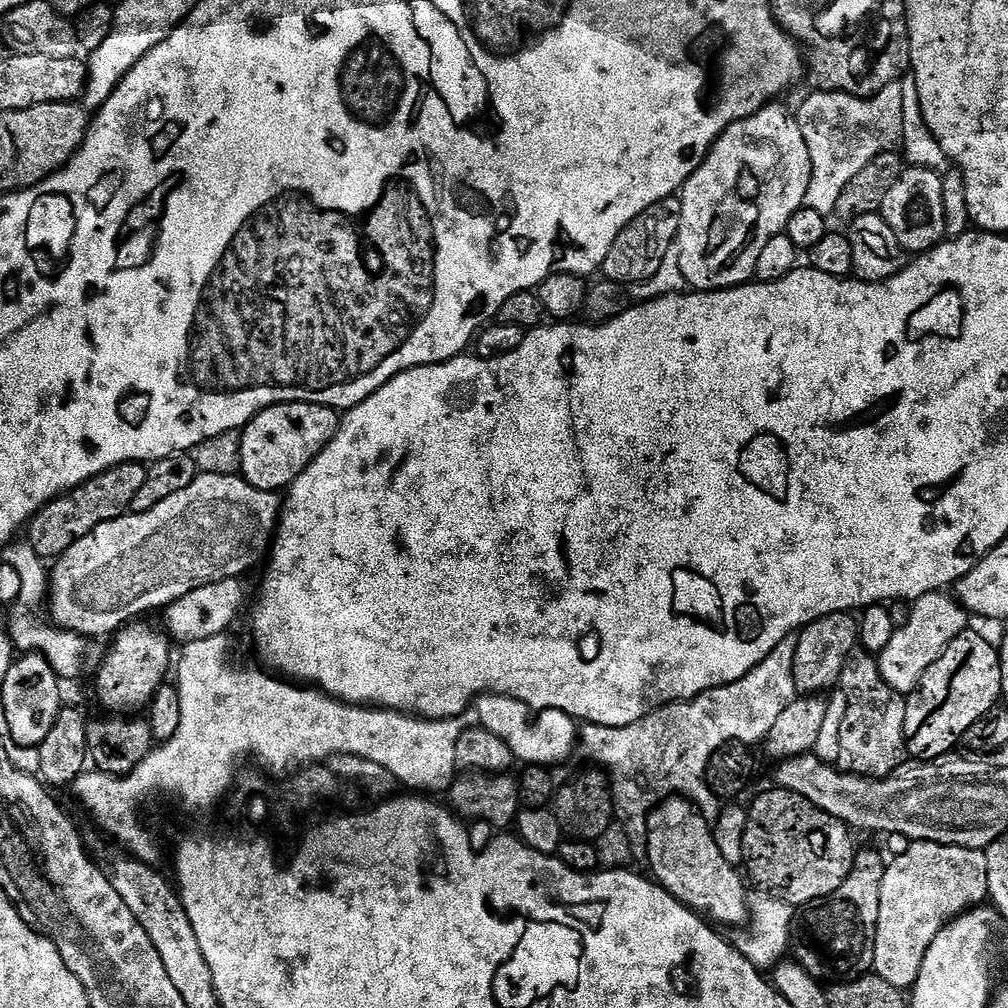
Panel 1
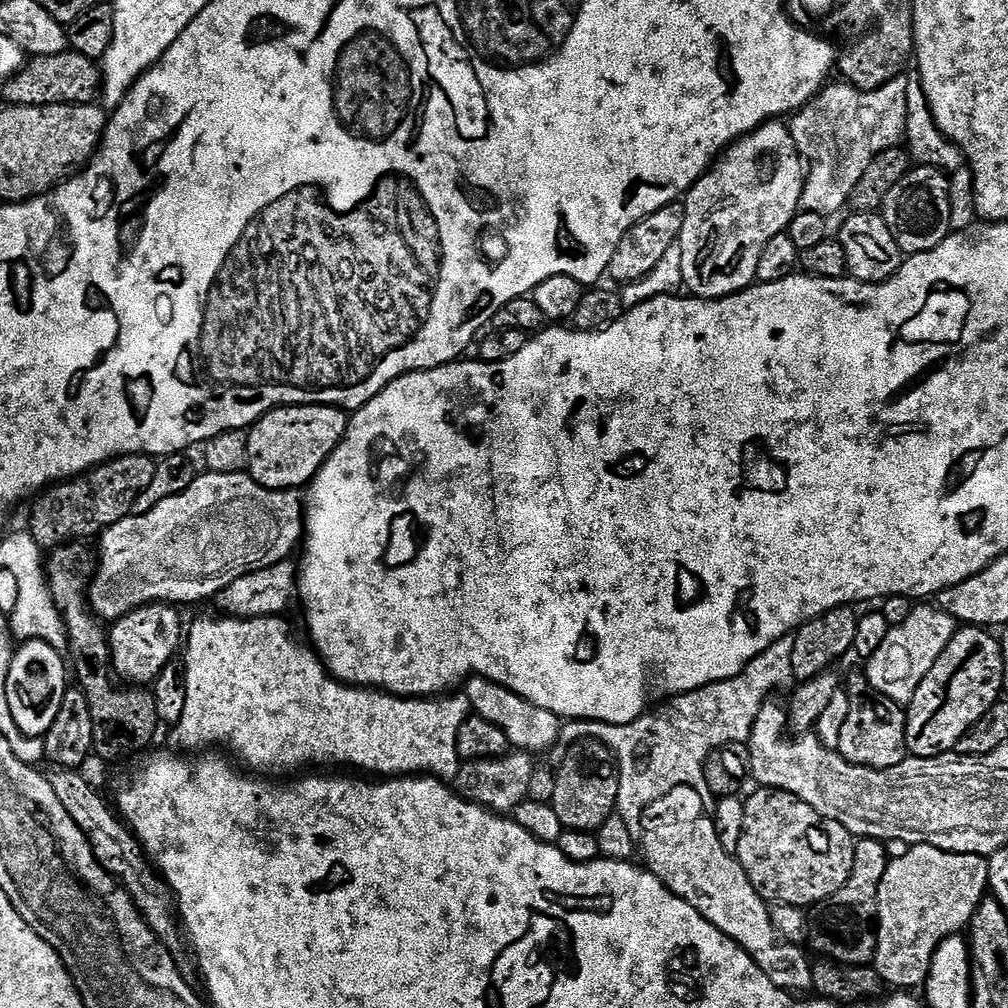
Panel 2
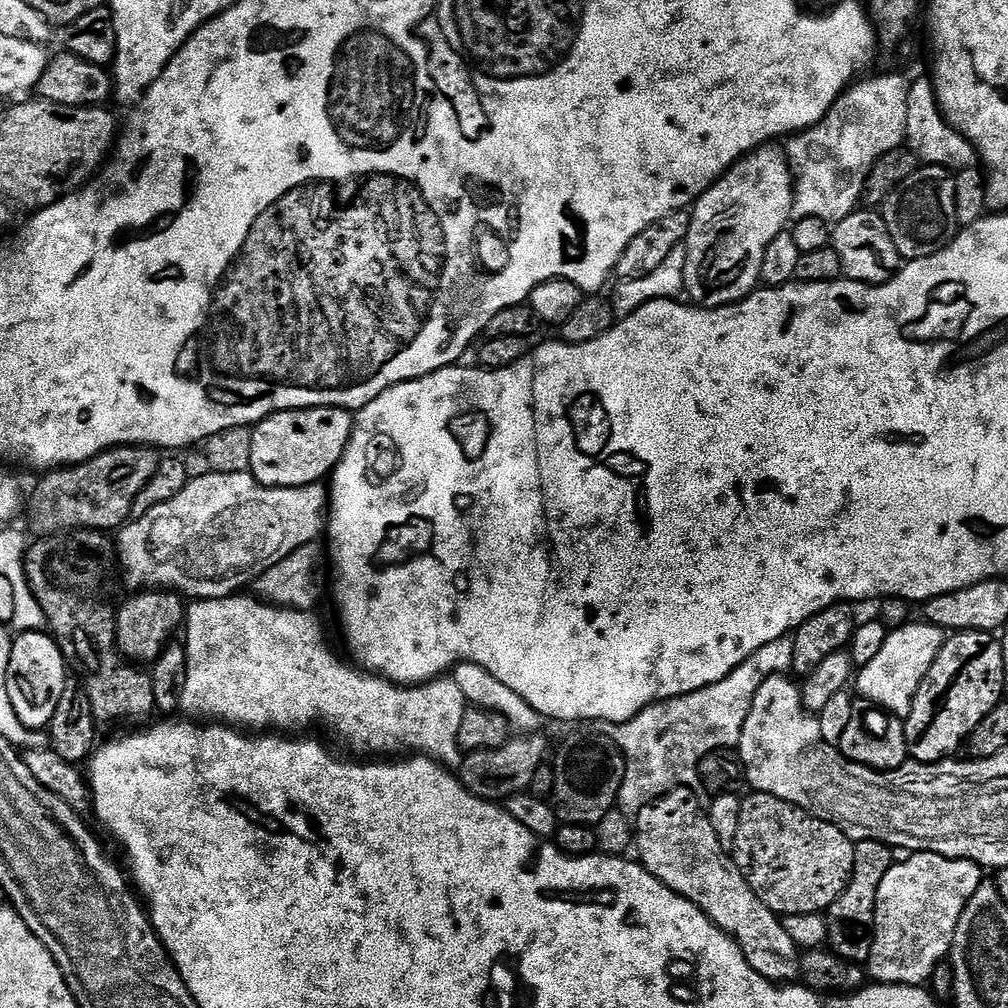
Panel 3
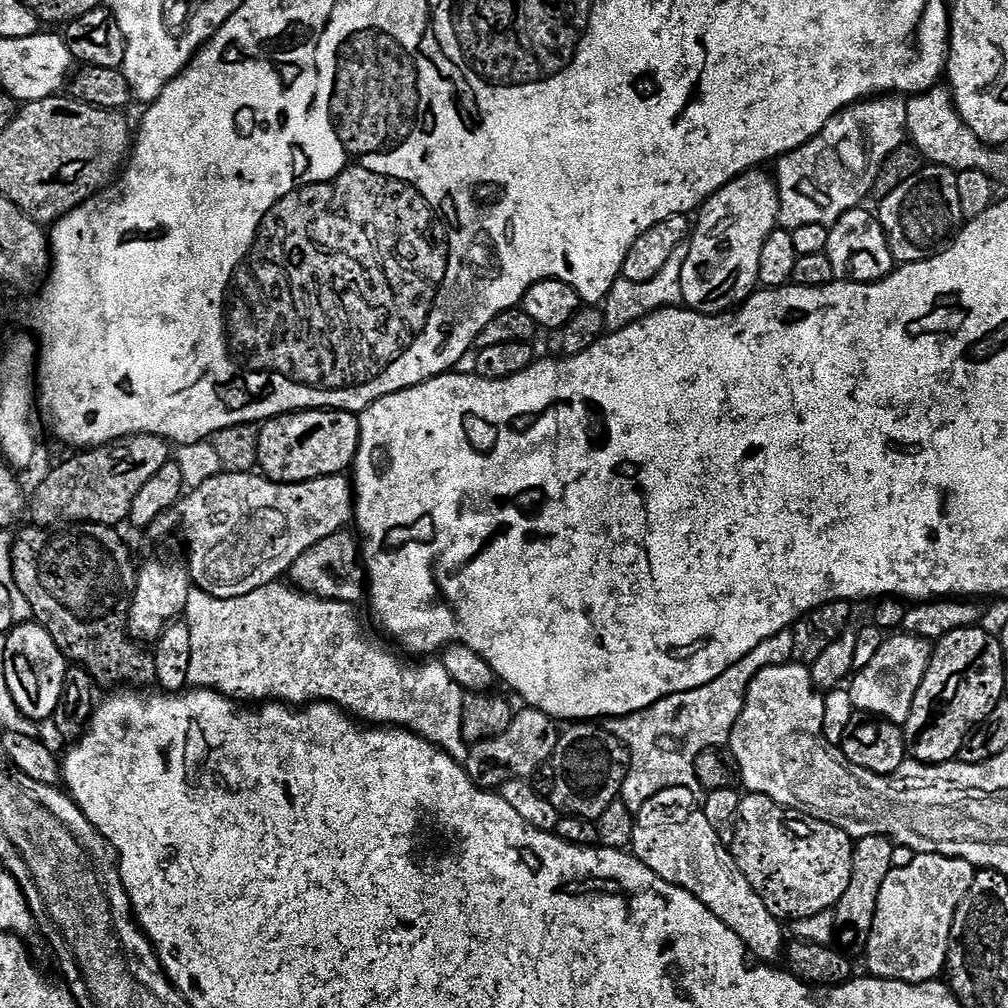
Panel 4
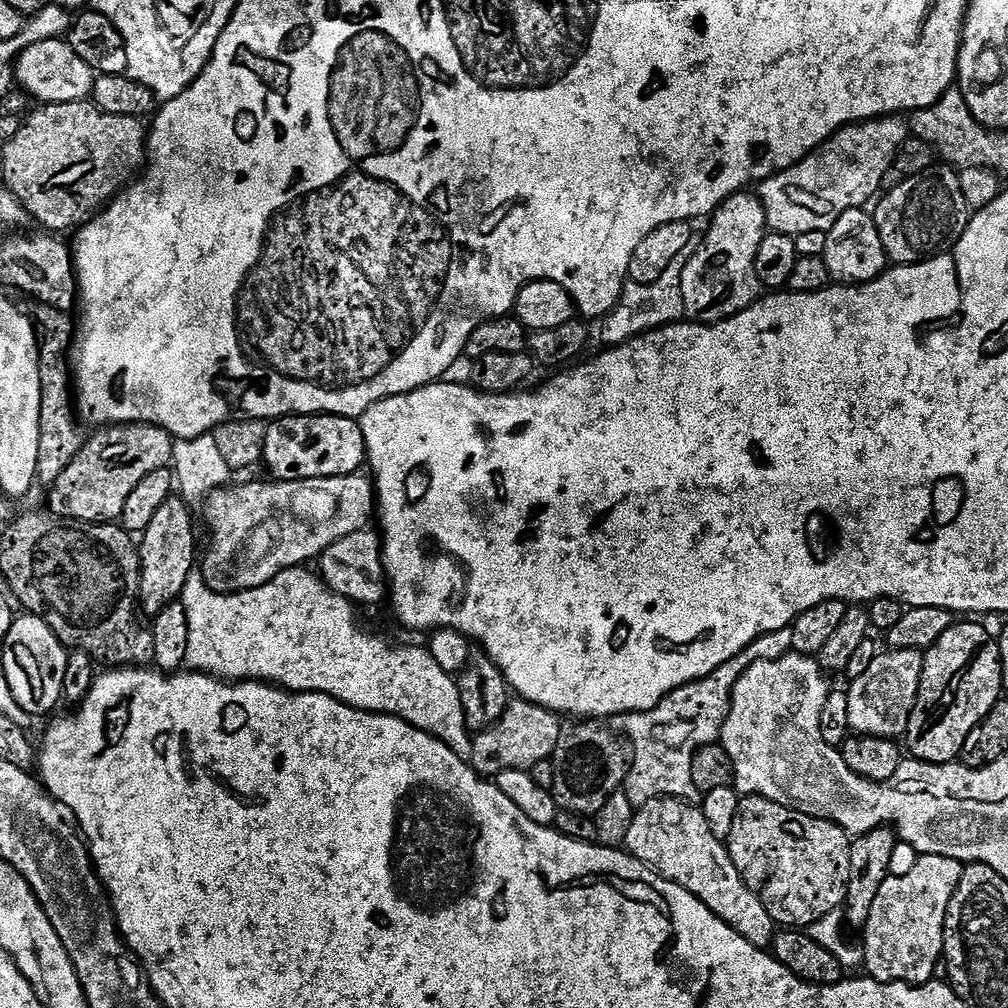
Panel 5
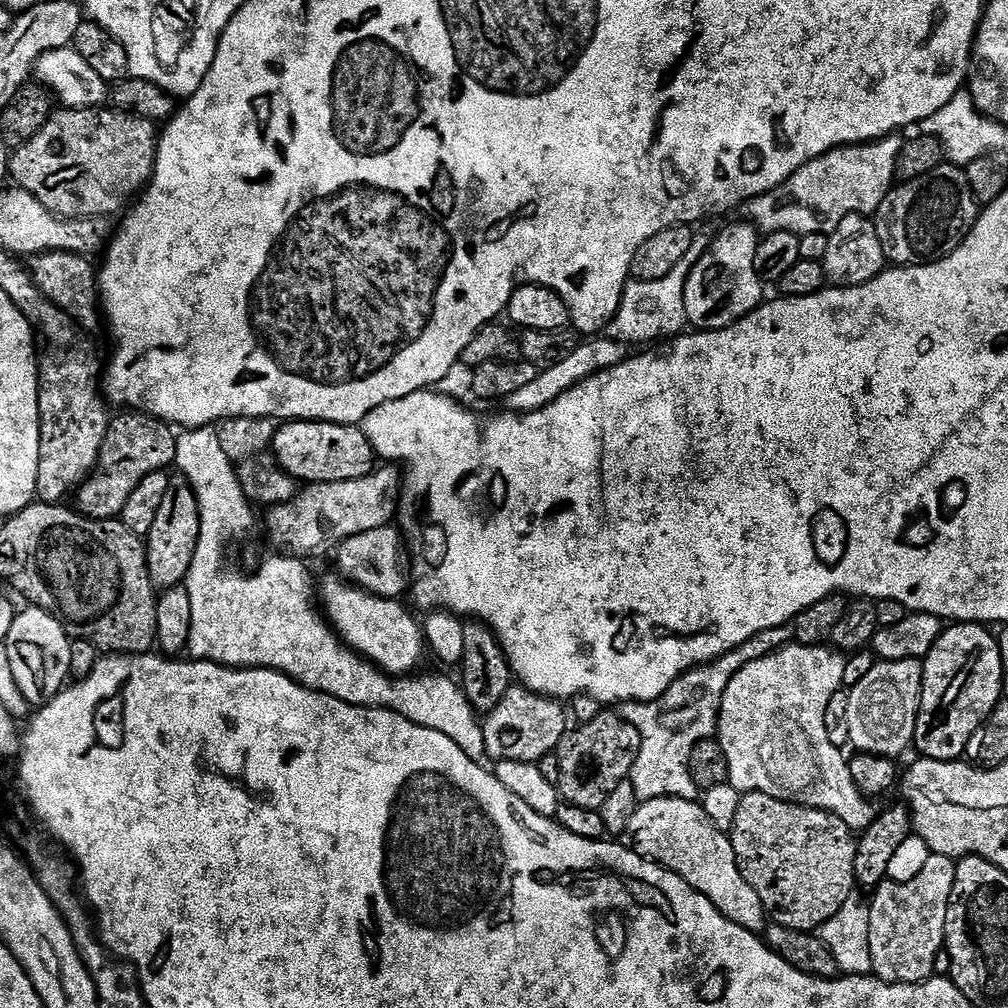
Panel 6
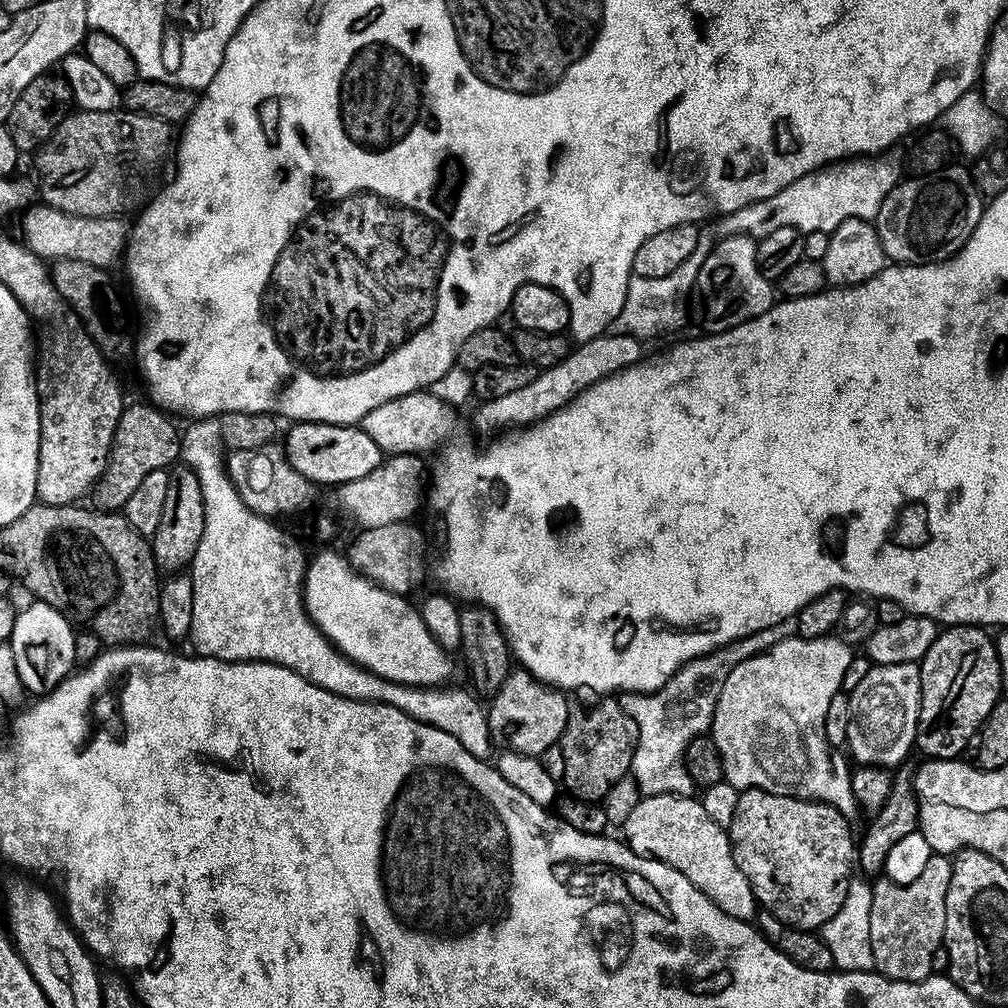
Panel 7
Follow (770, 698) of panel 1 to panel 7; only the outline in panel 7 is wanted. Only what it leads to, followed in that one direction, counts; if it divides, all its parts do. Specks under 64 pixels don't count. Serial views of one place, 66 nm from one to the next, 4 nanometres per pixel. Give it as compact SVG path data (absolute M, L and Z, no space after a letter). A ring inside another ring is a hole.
M795 619L770 626L770 630L756 632L741 640L735 640L726 648L691 660L685 668L675 672L657 692L647 694L624 694L619 697L624 712L638 726L640 741L634 754L631 775L635 777L641 793L649 796L686 796L691 797L694 785L690 774L684 768L684 755L698 737L709 731L710 721L714 718L722 686L726 678L742 662L768 652L783 640L793 639L797 635Z

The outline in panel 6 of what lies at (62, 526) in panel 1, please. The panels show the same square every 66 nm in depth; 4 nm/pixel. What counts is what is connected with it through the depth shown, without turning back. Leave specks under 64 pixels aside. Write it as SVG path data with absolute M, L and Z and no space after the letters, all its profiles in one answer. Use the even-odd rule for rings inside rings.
M133 411L132 416L120 416L111 421L100 460L92 470L92 475L75 489L75 507L80 515L91 520L110 520L123 513L130 494L134 494L138 482L146 474L154 474L171 469L176 463L177 433L163 420L142 412Z

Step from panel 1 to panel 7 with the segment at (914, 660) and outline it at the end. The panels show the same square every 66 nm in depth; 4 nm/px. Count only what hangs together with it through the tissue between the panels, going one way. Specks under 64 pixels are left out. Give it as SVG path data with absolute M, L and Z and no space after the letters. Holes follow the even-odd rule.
M903 664L902 666L873 666L869 674L861 683L858 688L850 696L851 699L851 724L849 726L848 743L847 747L852 748L851 759L857 760L857 765L867 766L869 768L879 768L881 770L896 770L905 763L904 760L911 752L917 747L916 731L919 730L919 712L922 710L922 678L920 677L920 665L919 664Z

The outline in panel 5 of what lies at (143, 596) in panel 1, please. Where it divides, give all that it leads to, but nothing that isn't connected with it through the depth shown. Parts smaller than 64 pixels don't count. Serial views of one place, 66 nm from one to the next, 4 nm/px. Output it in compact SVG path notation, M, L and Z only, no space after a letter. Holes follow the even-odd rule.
M367 475L276 480L271 483L240 484L237 488L228 486L213 492L203 505L204 520L208 523L208 549L205 552L203 549L198 571L210 590L245 592L262 586L288 568L307 565L307 560L315 561L331 544L338 542L338 538L346 538L346 534L354 534L373 523L376 493L373 481Z

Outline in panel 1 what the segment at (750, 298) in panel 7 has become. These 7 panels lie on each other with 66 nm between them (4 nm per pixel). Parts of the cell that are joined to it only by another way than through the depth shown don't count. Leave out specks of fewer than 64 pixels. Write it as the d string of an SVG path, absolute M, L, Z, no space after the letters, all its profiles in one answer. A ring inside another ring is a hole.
M769 102L755 116L733 124L678 193L682 202L678 247L685 285L698 292L717 292L720 288L749 283L755 277L758 257L766 242L781 235L792 215L805 207L811 177L812 163L810 150L806 150L806 138L802 138L795 115L788 113L780 102Z

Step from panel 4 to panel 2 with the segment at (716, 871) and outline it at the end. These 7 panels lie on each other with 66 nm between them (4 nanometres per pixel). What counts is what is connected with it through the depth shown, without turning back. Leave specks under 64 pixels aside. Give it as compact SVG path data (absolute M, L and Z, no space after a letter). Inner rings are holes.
M678 786L670 790L670 794L658 798L658 802L654 802L644 812L642 835L638 840L639 847L644 847L643 863L675 896L690 902L690 906L694 906L694 910L698 910L702 918L709 920L719 932L726 934L734 943L744 947L746 954L750 954L752 961L762 970L762 974L766 974L766 978L770 978L770 982L774 982L774 986L793 994L811 993L813 961L808 960L809 953L804 953L805 949L801 945L790 944L783 939L772 920L773 909L761 898L758 890L754 890L740 861L723 848L715 830L713 817L704 811L698 790L690 786Z

